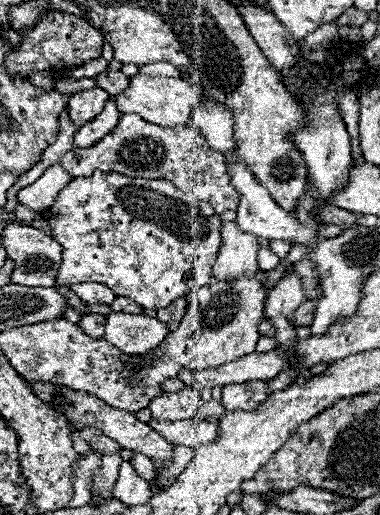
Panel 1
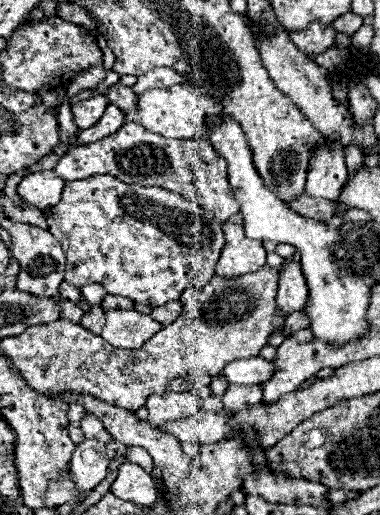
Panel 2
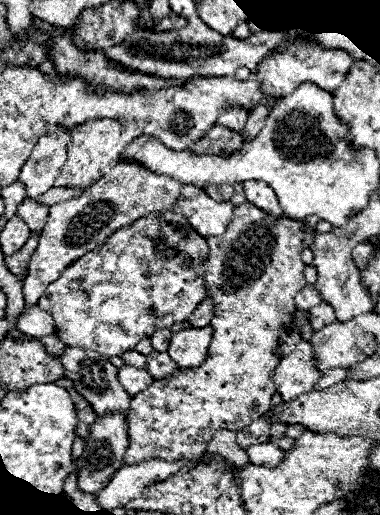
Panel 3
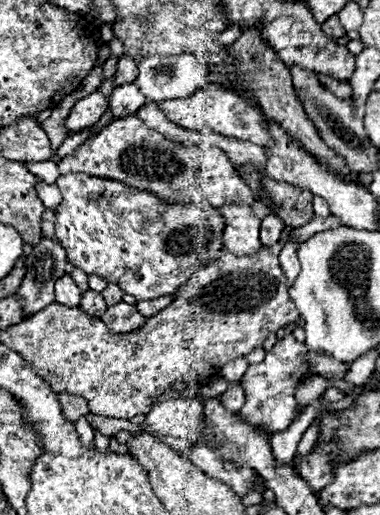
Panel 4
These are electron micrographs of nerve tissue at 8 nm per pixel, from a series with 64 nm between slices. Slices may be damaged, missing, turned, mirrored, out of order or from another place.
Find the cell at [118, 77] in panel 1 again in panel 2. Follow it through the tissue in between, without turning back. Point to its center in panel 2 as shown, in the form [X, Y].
[123, 97]

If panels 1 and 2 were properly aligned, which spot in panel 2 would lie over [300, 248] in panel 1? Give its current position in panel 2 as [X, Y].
[302, 250]

